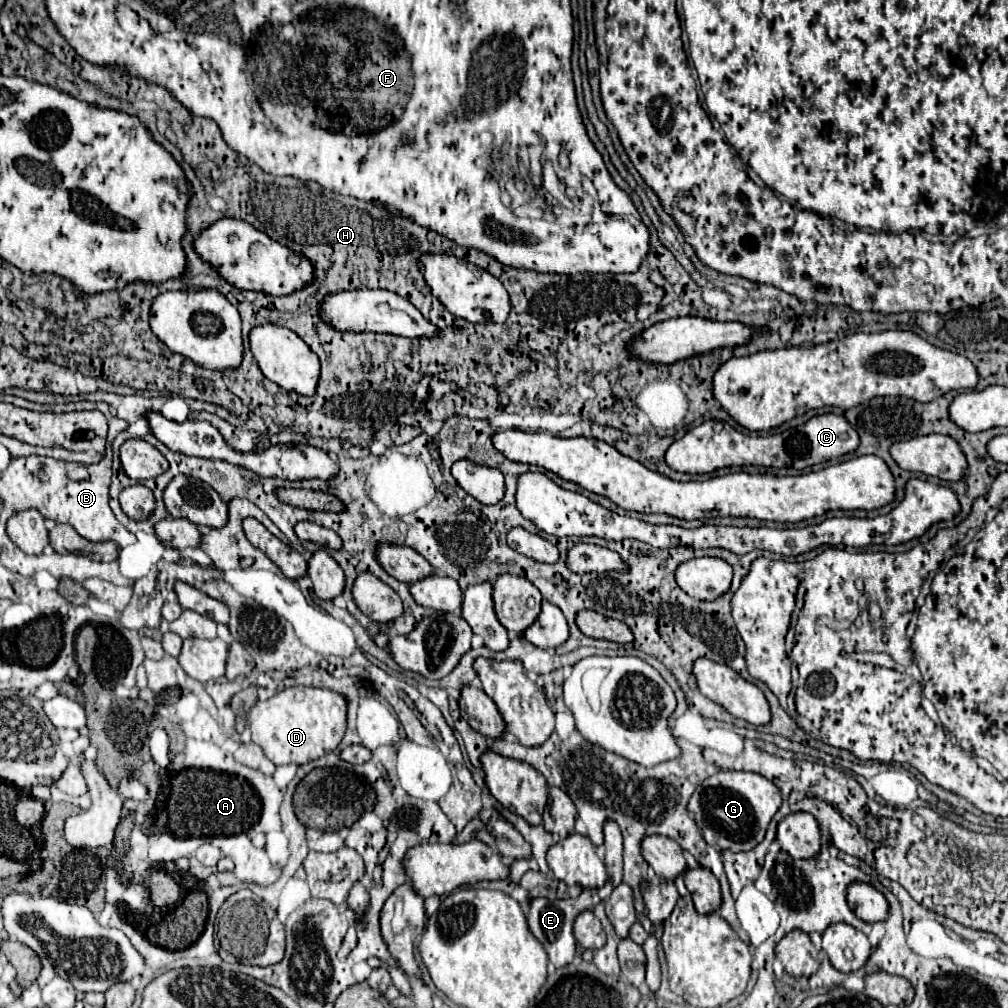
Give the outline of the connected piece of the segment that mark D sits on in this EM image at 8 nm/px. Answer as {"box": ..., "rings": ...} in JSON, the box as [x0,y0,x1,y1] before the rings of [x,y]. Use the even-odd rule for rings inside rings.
{"box":[248,686,346,764],"rings":[[[292,686],[274,698],[256,702],[248,712],[252,742],[276,764],[306,764],[320,758],[326,750],[336,750],[346,732],[346,700],[342,694],[324,688]]]}

